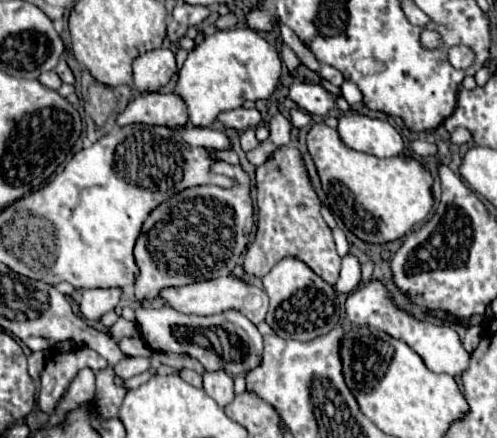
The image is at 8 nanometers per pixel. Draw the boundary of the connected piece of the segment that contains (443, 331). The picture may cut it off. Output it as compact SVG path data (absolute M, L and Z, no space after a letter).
M370 281L368 285L352 291L346 299L346 313L348 313L348 319L358 323L358 325L376 327L380 331L386 331L386 333L406 341L424 359L426 367L434 373L446 373L450 377L460 377L464 371L468 371L470 355L462 347L458 333L446 325L436 327L432 323L422 323L422 321L416 321L414 317L408 317L404 311L398 311L394 307L392 299L386 297L386 289L380 281Z

